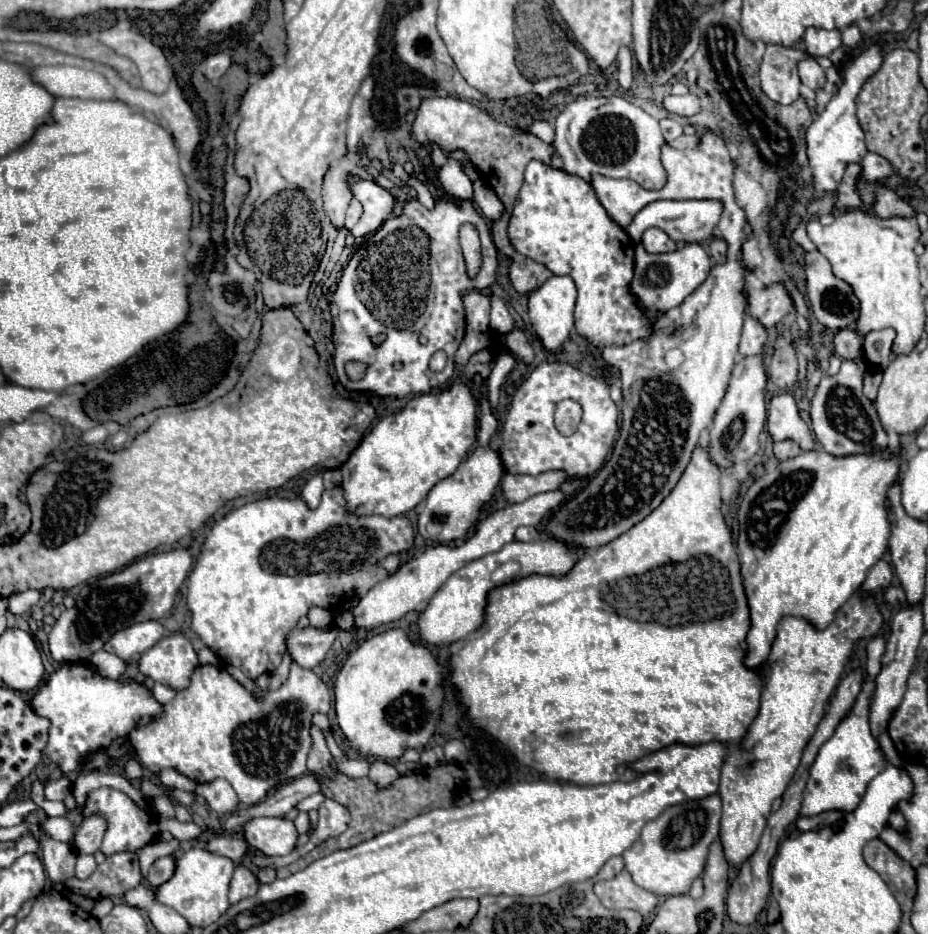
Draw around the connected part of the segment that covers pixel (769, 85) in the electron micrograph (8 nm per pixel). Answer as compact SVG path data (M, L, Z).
M768 46L764 54L764 62L760 66L760 80L764 94L778 104L792 104L800 96L800 78L798 78L798 62L804 60L804 50L784 48L784 46Z

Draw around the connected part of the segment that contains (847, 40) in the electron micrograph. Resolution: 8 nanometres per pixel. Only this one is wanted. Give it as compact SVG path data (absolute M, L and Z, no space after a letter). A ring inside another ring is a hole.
M848 26L842 30L842 44L848 48L856 48L862 38L862 32L856 26Z

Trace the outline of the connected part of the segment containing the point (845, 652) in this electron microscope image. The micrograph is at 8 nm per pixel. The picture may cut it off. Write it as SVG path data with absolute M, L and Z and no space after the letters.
M856 592L838 612L834 622L824 628L824 630L814 630L806 620L802 618L792 618L786 616L782 618L780 626L778 626L778 634L776 640L772 644L772 652L768 656L768 678L766 678L766 688L762 692L762 704L760 704L760 712L756 716L756 720L752 722L752 726L748 728L746 736L734 746L730 748L724 766L722 766L722 776L720 776L720 798L722 798L722 826L720 826L720 840L724 846L724 854L728 858L730 864L740 866L748 856L754 854L762 830L766 826L766 820L770 816L772 810L772 802L774 798L782 796L788 782L792 780L802 752L808 744L808 740L812 738L812 734L816 732L816 726L820 724L826 704L840 680L840 674L844 670L844 664L848 662L854 642L860 638L870 638L878 632L878 628L882 626L882 616L874 606L874 598L870 600L862 600L860 592Z

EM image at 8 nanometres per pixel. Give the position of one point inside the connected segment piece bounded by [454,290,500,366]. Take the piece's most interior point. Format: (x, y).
(478, 337)

